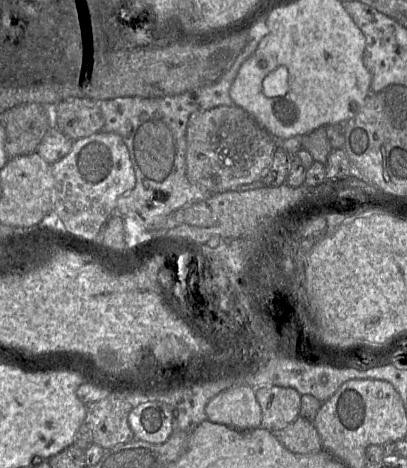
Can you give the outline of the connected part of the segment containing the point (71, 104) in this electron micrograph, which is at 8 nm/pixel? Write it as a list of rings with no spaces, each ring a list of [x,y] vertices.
[[[66,99],[57,104],[57,128],[78,140],[101,132],[105,119],[99,102],[92,99]]]

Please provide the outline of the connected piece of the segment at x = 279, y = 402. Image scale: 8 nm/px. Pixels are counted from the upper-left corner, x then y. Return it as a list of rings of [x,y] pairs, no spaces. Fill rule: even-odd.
[[[264,387],[255,392],[261,413],[261,428],[281,430],[294,422],[300,413],[301,395],[290,387]]]

